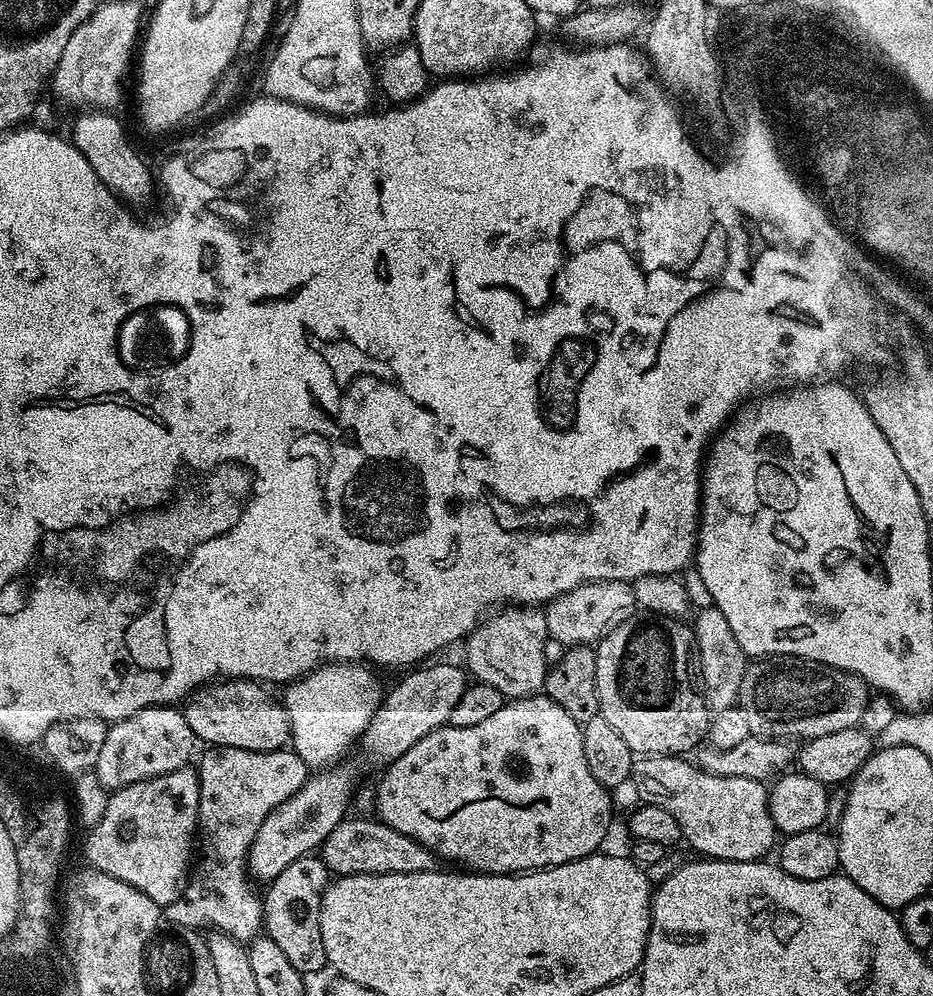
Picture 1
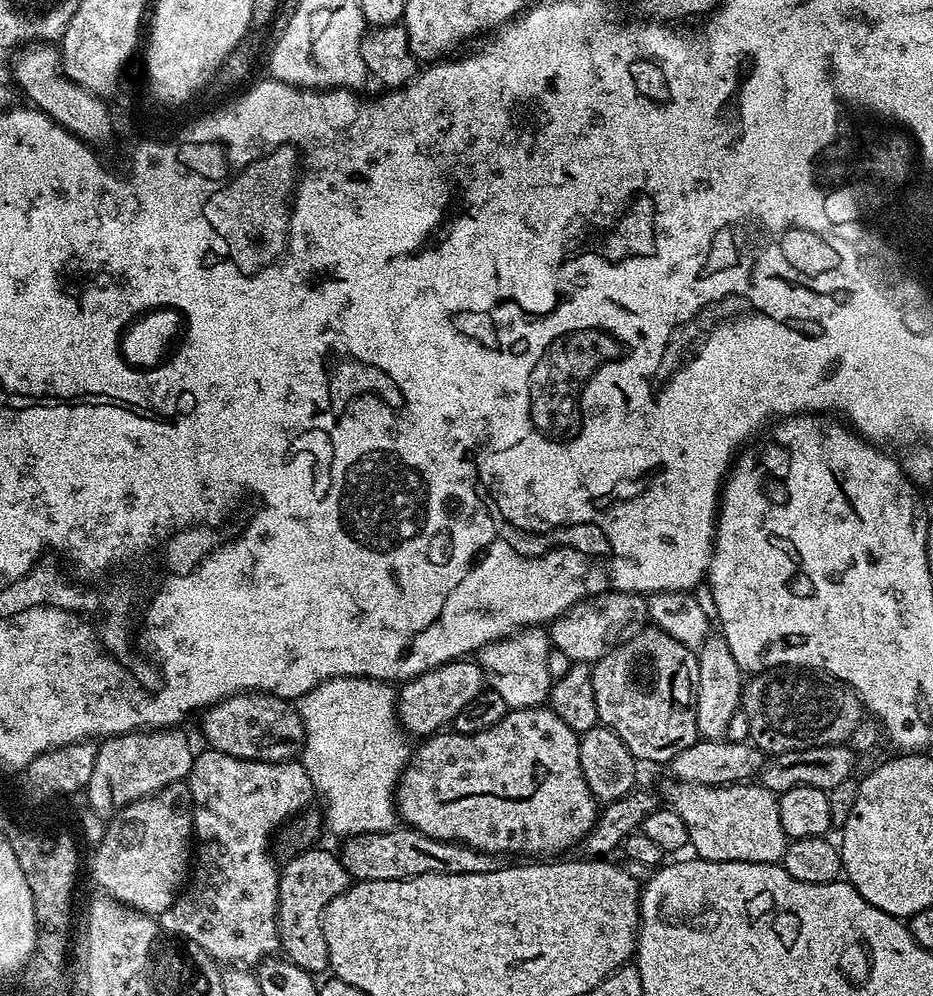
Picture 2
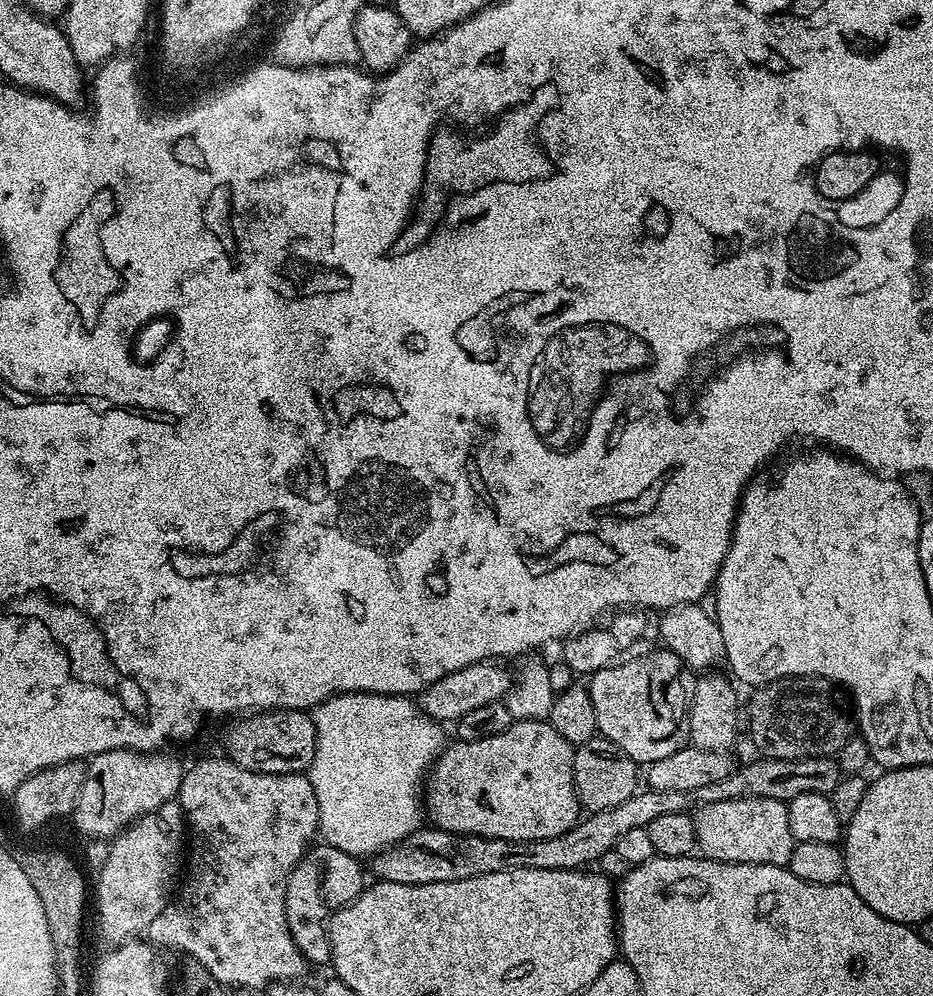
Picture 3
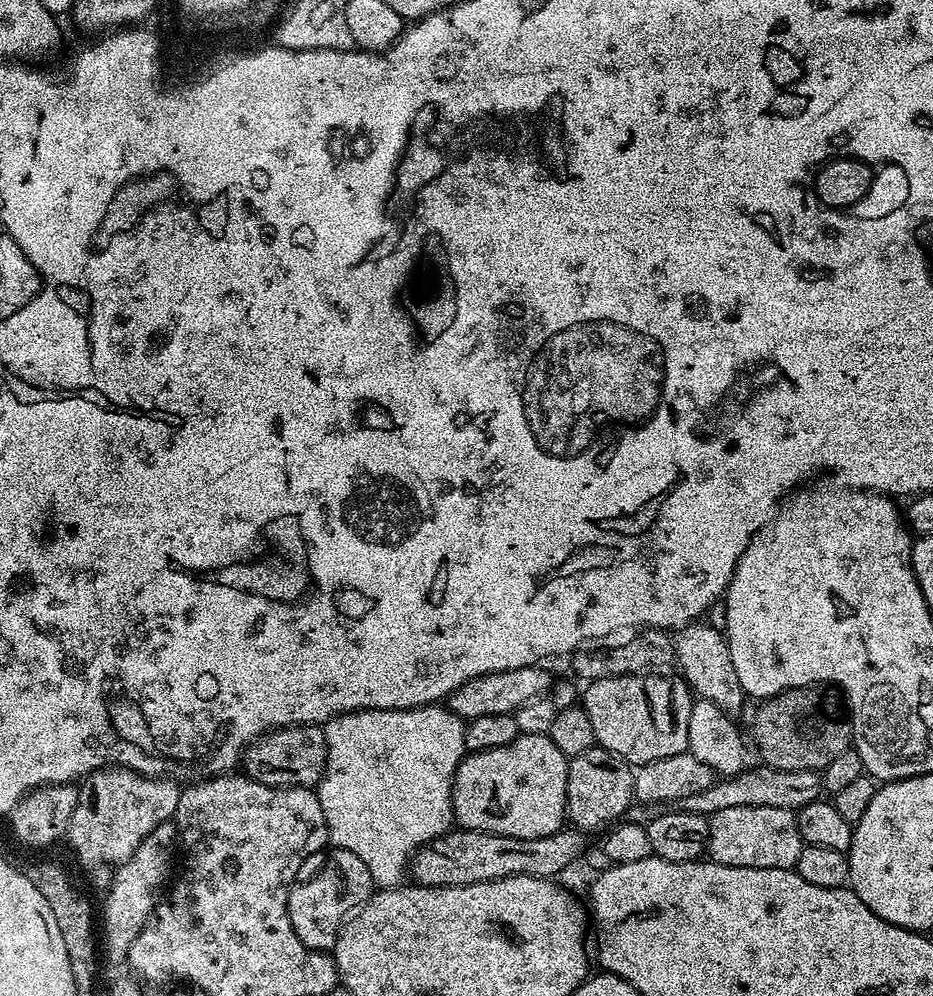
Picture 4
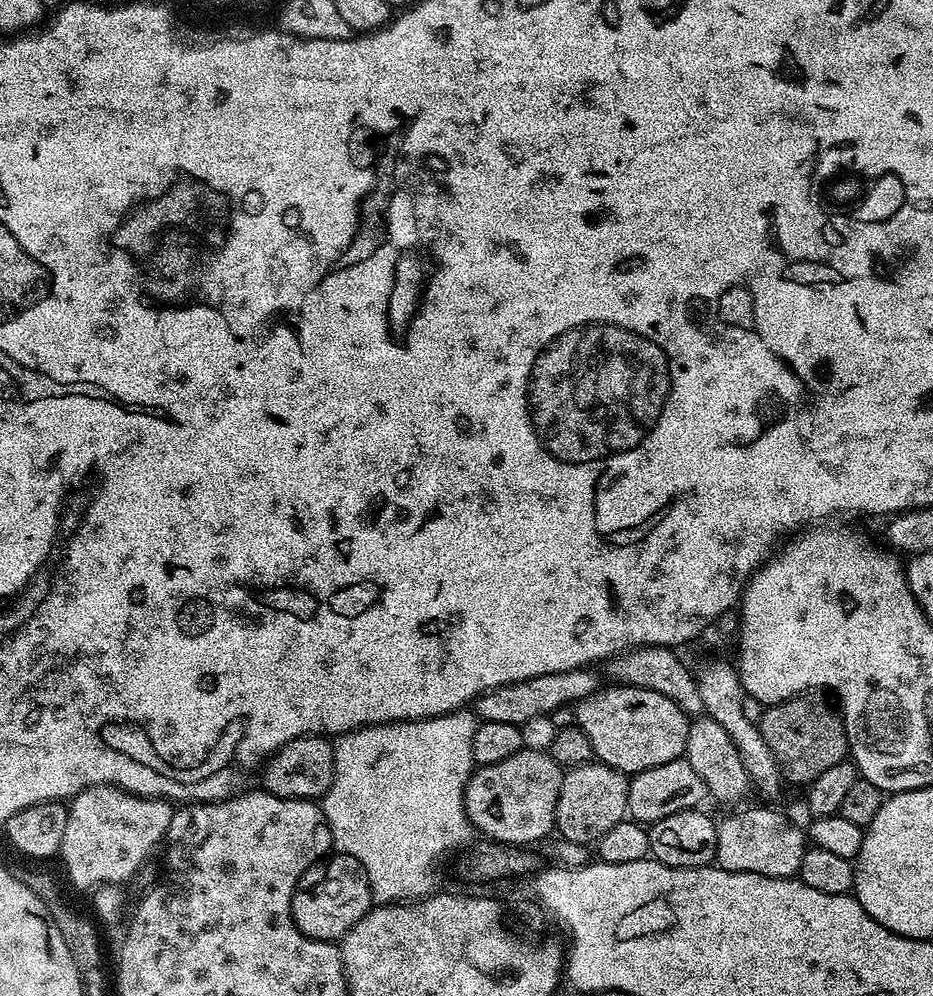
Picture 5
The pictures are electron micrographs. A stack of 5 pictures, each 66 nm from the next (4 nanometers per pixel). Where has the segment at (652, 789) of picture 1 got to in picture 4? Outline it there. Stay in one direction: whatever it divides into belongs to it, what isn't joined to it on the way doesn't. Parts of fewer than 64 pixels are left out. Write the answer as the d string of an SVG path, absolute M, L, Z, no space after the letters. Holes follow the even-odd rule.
M730 806L730 810L718 810L708 817L707 855L717 864L726 866L746 866L747 868L791 868L795 869L798 854L804 848L800 839L797 813L791 808L771 808L770 806Z

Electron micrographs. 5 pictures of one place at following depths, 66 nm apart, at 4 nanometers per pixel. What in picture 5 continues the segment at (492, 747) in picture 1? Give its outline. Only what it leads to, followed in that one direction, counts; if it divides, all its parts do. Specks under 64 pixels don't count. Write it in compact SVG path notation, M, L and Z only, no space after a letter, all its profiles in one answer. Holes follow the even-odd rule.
M523 748L518 754L510 754L506 762L494 762L477 767L468 779L464 791L464 809L468 811L468 821L477 833L485 832L487 839L513 846L532 846L535 840L553 835L556 827L555 808L558 806L562 769L554 762L551 751L539 752L533 748Z

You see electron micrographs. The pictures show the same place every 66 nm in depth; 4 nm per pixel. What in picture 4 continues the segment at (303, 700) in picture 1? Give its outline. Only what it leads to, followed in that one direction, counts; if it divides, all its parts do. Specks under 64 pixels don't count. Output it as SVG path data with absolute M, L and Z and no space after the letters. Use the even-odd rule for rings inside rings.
M440 704L402 710L367 708L343 712L323 725L326 766L315 793L322 802L328 839L335 847L350 850L350 854L366 862L366 870L370 870L377 889L401 887L412 853L453 827L452 783L466 755L465 727L465 721L455 716L451 708Z

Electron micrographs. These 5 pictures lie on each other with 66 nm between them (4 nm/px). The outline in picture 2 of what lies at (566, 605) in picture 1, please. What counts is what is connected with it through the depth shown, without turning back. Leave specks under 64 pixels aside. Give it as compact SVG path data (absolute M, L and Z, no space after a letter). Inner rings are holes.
M605 592L601 596L580 601L560 618L552 621L548 633L551 645L566 654L573 663L592 664L613 647L620 634L632 622L645 623L648 617L648 599L635 592Z

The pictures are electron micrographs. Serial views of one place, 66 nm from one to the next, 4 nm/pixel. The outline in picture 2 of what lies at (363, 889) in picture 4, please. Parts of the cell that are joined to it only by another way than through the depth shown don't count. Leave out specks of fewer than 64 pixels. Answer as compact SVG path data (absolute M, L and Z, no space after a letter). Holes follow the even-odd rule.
M305 847L288 865L280 868L276 911L280 952L291 964L313 974L329 971L330 950L326 950L322 918L326 906L338 894L342 894L350 883L349 874L342 866L339 855L320 847Z

